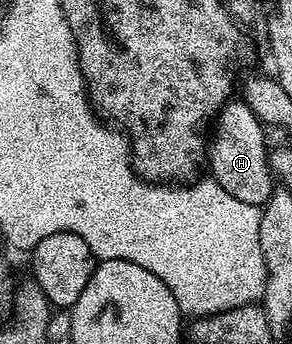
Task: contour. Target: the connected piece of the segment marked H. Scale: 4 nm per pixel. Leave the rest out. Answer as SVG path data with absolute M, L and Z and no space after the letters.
M240 98L229 99L214 121L214 131L210 136L210 165L212 164L210 176L224 187L226 194L234 194L238 202L263 206L272 197L274 177L270 167L270 148L269 145L264 145L264 132L265 125L257 120L250 106L246 106Z

